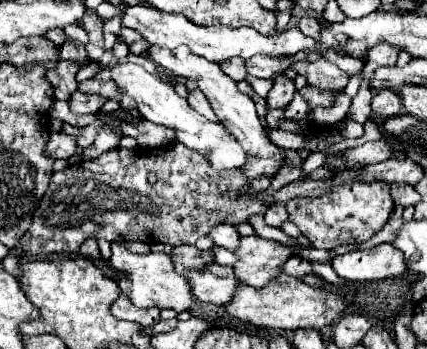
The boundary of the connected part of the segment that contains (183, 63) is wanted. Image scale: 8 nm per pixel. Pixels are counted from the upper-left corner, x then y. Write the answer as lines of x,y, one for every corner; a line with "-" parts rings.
153,46
149,50
149,58
159,68
163,68
167,74
179,74
179,76
193,78
193,80
199,82
199,90
211,102
211,108
215,110
215,114
219,116
223,126
227,126
231,130
231,134
237,138
237,142
243,146
243,150
247,154
247,160
245,160
245,164
241,168
241,174
245,178
255,178
259,174
267,174
267,176
275,176
277,174
277,170
281,168
281,160
283,160
279,148
265,136
265,128
259,122
259,116
257,116
253,100
237,90
237,82
231,80
229,76
225,76
221,72
219,64
207,62
205,58
199,58
199,56
191,54
191,50
187,50
187,46
177,46
177,48
173,48
173,52

